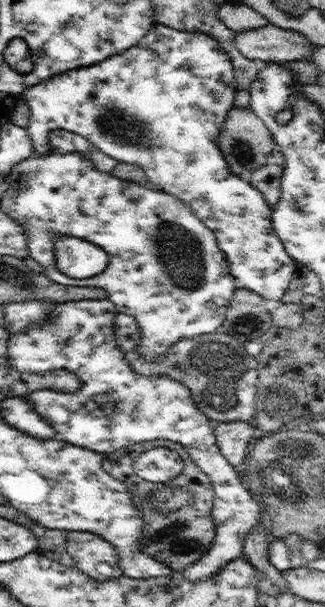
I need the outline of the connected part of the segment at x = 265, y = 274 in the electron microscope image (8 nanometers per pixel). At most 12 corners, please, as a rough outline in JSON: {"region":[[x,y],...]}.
{"region":[[204,32],[26,88],[39,156],[84,136],[209,228],[241,286],[299,267],[219,137],[238,88]]}

